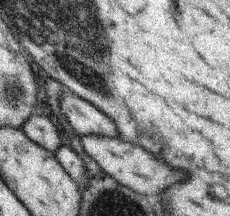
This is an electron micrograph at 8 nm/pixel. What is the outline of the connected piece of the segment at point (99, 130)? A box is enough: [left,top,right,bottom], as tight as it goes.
[59,88,119,138]

